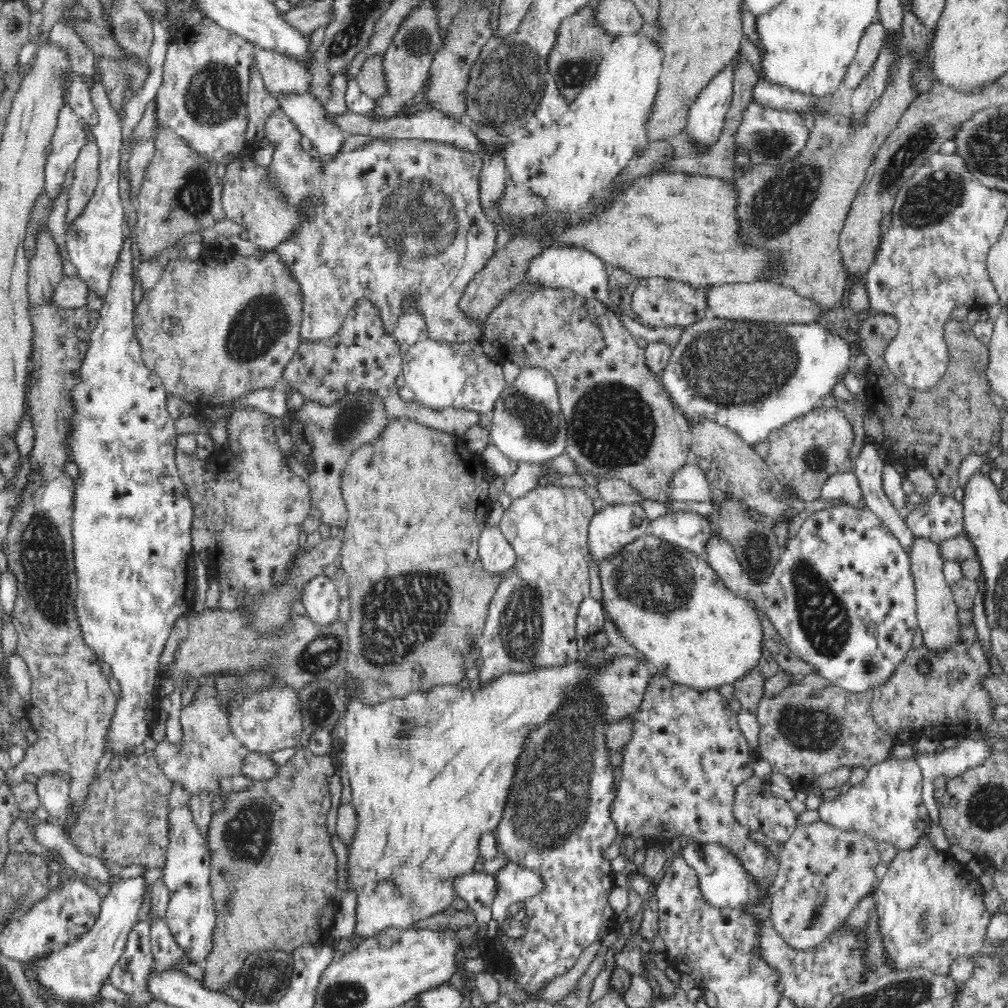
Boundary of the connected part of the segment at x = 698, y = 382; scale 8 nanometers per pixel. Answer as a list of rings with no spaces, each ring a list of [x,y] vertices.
[[[713,315],[707,316],[697,324],[690,326],[683,334],[683,338],[673,350],[670,362],[664,370],[663,382],[670,395],[670,399],[676,402],[678,410],[680,410],[684,418],[700,415],[708,417],[725,427],[728,427],[732,432],[740,435],[745,440],[746,444],[754,447],[756,443],[763,442],[772,429],[777,429],[785,424],[790,423],[794,419],[798,419],[803,414],[810,412],[817,406],[821,406],[822,400],[831,399],[834,386],[842,381],[848,372],[852,371],[851,365],[854,362],[854,348],[846,342],[844,338],[840,338],[836,332],[824,329],[820,324],[778,324],[773,322],[758,322],[756,320],[728,320]]]

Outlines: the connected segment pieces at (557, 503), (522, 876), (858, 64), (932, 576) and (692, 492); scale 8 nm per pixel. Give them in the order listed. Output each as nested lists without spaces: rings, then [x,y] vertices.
[[[536,487],[534,490],[530,490],[526,496],[512,499],[511,505],[504,510],[504,514],[499,525],[502,533],[506,536],[506,539],[510,541],[510,544],[514,547],[517,558],[516,562],[514,562],[514,566],[511,566],[508,570],[505,570],[502,573],[502,582],[500,582],[500,586],[498,586],[498,590],[496,590],[494,598],[490,600],[488,618],[486,618],[484,632],[478,642],[478,645],[480,646],[480,658],[483,660],[482,666],[479,667],[481,684],[493,681],[505,672],[530,672],[537,668],[549,667],[552,665],[563,665],[578,658],[579,652],[574,640],[574,625],[578,603],[584,597],[588,596],[590,592],[590,576],[588,575],[589,549],[587,535],[590,519],[596,512],[594,505],[592,505],[592,501],[593,500],[578,487]]]
[[[509,861],[494,874],[500,890],[491,905],[491,919],[498,920],[498,929],[504,929],[509,919],[508,907],[544,892],[547,885],[538,872]]]
[[[877,18],[870,26],[866,27],[857,46],[857,54],[848,68],[844,78],[844,84],[848,88],[854,88],[863,74],[870,68],[870,65],[876,58],[885,39],[886,28]]]
[[[915,538],[909,559],[915,582],[915,611],[922,632],[922,649],[939,656],[942,652],[948,652],[950,648],[956,648],[962,643],[962,625],[958,621],[958,607],[951,586],[943,575],[944,562],[939,553],[939,545]]]
[[[693,461],[686,464],[674,476],[668,495],[672,500],[686,502],[711,502],[718,498],[712,497],[712,487],[705,477],[704,471],[698,468]]]

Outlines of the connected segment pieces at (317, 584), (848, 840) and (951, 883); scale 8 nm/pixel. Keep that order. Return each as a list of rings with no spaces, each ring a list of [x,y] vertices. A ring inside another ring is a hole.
[[[324,573],[308,578],[301,586],[300,600],[306,615],[318,623],[330,624],[338,619],[340,597],[336,584]]]
[[[812,822],[796,826],[790,838],[781,846],[778,852],[779,868],[776,877],[774,878],[773,886],[769,893],[769,907],[771,913],[772,923],[778,929],[782,938],[792,947],[802,950],[807,950],[820,944],[823,940],[829,937],[840,925],[841,922],[850,914],[850,911],[856,906],[856,903],[868,893],[872,892],[873,881],[875,880],[876,865],[881,862],[880,852],[877,849],[878,841],[870,836],[863,836],[858,834],[854,829],[852,830],[838,830],[829,824],[819,822]]]
[[[922,836],[922,838],[918,840],[918,844],[916,844],[912,850],[897,851],[896,858],[894,858],[894,860],[892,860],[892,862],[890,862],[888,865],[887,873],[884,875],[884,878],[880,880],[878,890],[874,891],[874,893],[877,904],[876,915],[878,930],[882,935],[882,944],[884,947],[887,964],[889,964],[890,972],[917,969],[947,975],[950,973],[951,964],[954,960],[958,959],[959,957],[963,957],[964,955],[977,956],[980,954],[980,949],[982,946],[984,946],[984,943],[987,940],[986,927],[991,916],[986,911],[986,906],[981,900],[984,893],[981,883],[969,872],[966,864],[959,863],[956,859],[954,859],[954,857],[952,857],[950,852],[936,850],[932,841],[930,841],[926,836]]]

